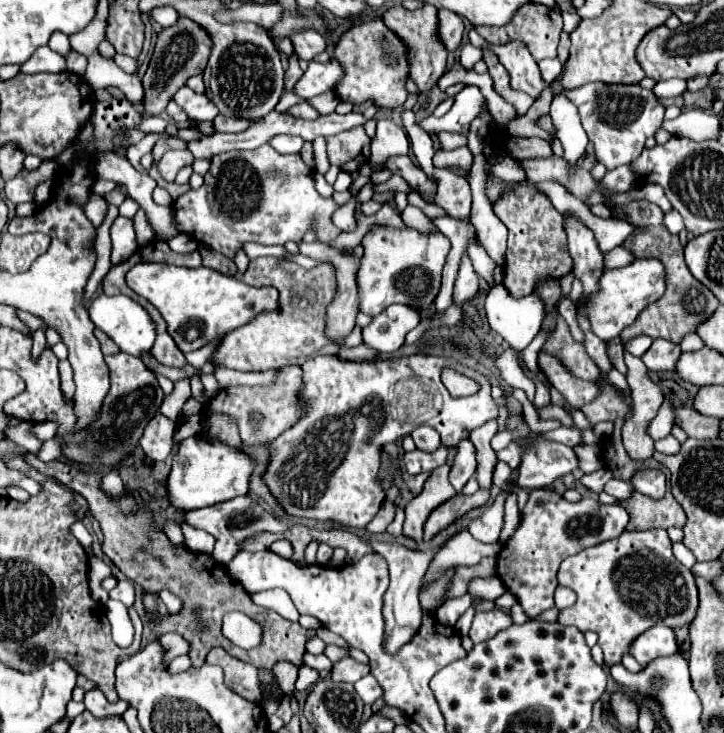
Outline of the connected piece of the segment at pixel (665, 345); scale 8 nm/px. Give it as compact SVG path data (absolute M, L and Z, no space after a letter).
M655 340L651 348L643 354L643 362L647 370L663 372L663 370L673 370L679 356L681 356L681 348L677 344L671 344L667 340Z

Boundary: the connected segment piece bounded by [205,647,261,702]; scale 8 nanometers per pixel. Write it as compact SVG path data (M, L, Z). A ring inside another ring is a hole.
M220 647L213 648L207 654L205 662L223 668L225 684L233 692L241 694L249 702L259 702L261 700L257 670L251 664L245 664L239 658L233 658L233 656L225 654L225 650Z

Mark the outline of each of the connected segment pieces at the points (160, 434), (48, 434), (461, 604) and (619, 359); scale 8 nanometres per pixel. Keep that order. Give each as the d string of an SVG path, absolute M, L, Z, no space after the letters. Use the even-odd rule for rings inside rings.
M157 414L145 428L141 438L141 448L151 460L165 460L173 450L173 432L175 422L167 420L163 414Z
M56 422L35 423L33 427L34 434L41 440L46 441L54 438L57 432Z
M465 594L461 598L455 598L455 600L447 600L445 604L439 606L439 610L435 612L437 620L441 624L447 624L447 626L455 626L455 622L463 616L463 612L471 606L471 596Z
M613 338L613 340L609 342L609 360L611 360L611 364L613 364L614 368L626 375L627 366L624 361L623 347L620 338Z

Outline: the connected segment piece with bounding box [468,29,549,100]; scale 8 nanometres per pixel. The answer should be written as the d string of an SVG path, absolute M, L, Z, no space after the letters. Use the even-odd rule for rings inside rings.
M474 29L469 31L468 37L472 45L479 48L486 47L499 56L501 64L507 68L507 72L511 76L511 88L523 90L535 100L541 96L541 92L545 88L549 88L549 84L543 80L543 76L539 72L535 58L531 56L529 48L523 42L517 40L517 42L505 44L505 46L489 44Z

